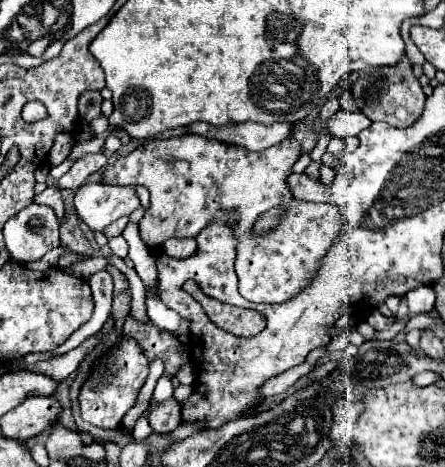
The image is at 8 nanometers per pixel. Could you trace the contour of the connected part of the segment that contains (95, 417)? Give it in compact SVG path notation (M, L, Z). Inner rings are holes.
M123 334L117 346L109 348L93 362L89 376L81 386L79 406L83 420L105 430L119 430L123 424L123 416L129 412L129 408L137 404L137 394L143 382L147 380L147 374L149 374L149 360L145 358L137 342ZM101 372L109 372L109 374L101 374Z

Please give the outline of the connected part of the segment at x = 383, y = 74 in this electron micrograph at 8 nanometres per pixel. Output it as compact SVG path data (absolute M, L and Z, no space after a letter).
M407 54L405 58L401 58L401 62L397 62L397 66L385 66L367 76L357 78L351 84L349 92L359 106L359 112L363 112L371 122L387 122L395 128L409 128L421 116L427 98L417 78L413 76L413 64Z

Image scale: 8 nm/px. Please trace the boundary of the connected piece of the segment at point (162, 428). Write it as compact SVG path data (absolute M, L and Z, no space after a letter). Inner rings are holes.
M169 398L152 408L147 418L154 433L173 432L181 424L181 406L175 398Z

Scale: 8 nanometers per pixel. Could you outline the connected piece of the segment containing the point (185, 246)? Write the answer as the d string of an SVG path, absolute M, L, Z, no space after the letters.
M183 238L183 240L169 240L163 244L163 252L171 258L177 258L177 260L185 260L189 256L193 256L197 250L197 242L193 238Z

